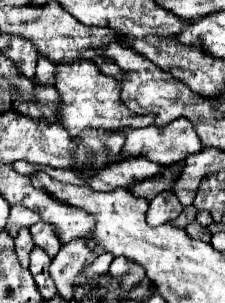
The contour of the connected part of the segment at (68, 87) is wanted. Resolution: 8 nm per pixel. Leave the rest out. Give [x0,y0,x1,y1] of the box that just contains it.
[56,60,154,138]

